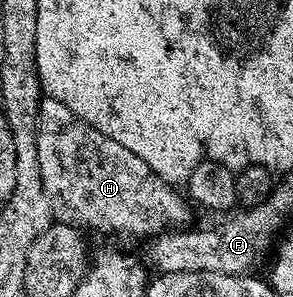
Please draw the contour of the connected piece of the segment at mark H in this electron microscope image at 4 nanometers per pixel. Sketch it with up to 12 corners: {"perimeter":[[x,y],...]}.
{"perimeter":[[43,95],[55,221],[143,238],[189,225],[152,166]]}

